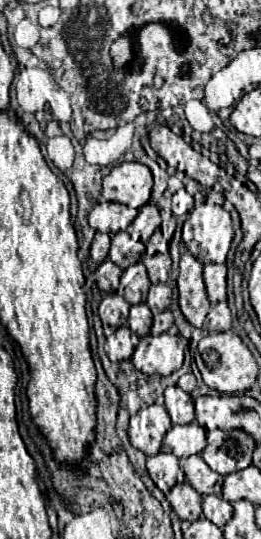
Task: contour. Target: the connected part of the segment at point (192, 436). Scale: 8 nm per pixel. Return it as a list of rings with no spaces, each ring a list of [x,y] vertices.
[[[191,422],[187,426],[173,426],[163,440],[163,452],[171,452],[177,458],[199,454],[205,446],[205,430],[197,422]]]

